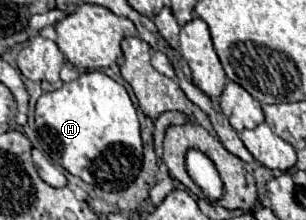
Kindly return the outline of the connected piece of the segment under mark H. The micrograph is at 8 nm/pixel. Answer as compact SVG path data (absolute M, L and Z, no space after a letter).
M97 70L62 84L61 79L55 84L41 83L45 94L41 94L35 108L39 146L53 162L87 184L95 184L107 192L127 188L137 178L143 162L139 120L127 90Z

